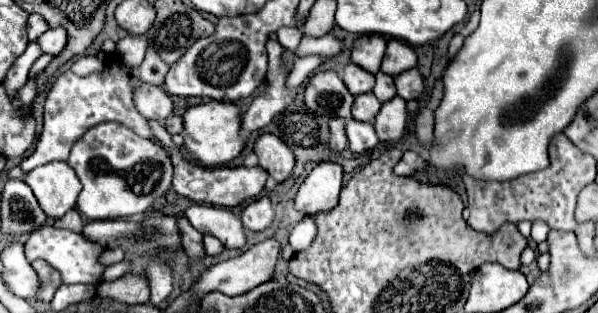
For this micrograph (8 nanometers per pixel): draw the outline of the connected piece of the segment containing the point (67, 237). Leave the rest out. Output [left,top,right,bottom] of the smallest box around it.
[24,226,104,284]

